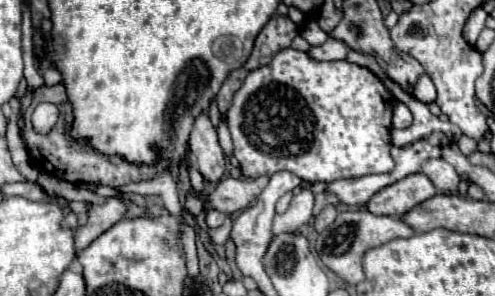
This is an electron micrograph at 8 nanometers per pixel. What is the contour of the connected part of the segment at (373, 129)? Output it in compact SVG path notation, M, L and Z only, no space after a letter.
M286 48L278 52L270 64L248 72L244 84L234 94L228 108L228 128L234 142L234 156L240 162L240 170L246 178L258 178L262 174L288 170L308 182L334 182L338 178L358 178L366 174L382 174L394 168L390 156L390 128L394 98L390 96L382 80L368 68L338 62L316 62L298 52Z

